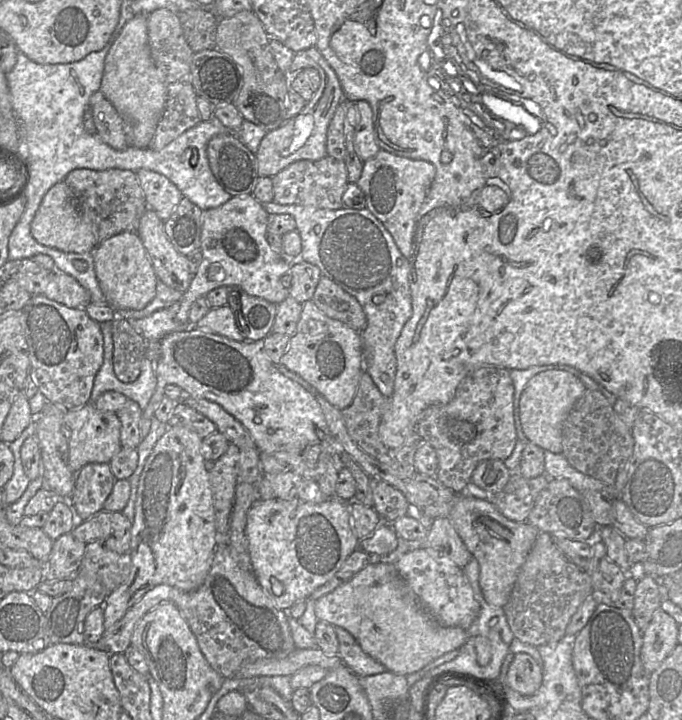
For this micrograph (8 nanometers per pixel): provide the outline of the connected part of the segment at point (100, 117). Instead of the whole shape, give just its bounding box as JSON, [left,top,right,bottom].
[88,90,128,150]

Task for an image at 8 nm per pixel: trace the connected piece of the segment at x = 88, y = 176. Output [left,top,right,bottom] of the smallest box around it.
[64,168,149,244]

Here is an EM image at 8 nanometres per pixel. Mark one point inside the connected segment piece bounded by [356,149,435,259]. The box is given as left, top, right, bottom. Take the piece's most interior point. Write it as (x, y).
(395, 188)

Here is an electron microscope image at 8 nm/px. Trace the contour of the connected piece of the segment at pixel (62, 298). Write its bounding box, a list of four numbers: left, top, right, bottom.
[44,270,91,309]

